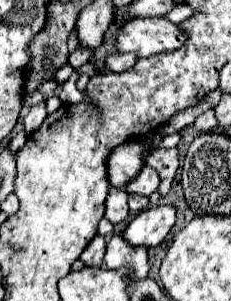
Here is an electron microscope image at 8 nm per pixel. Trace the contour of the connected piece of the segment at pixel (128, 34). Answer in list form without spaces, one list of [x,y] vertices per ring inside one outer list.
[[[145,17],[145,19],[131,19],[125,25],[121,25],[115,39],[115,47],[119,53],[135,53],[139,59],[145,59],[165,51],[175,51],[183,45],[183,41],[185,41],[185,35],[181,33],[181,39],[179,39],[179,27],[173,25],[171,21],[163,17]]]

